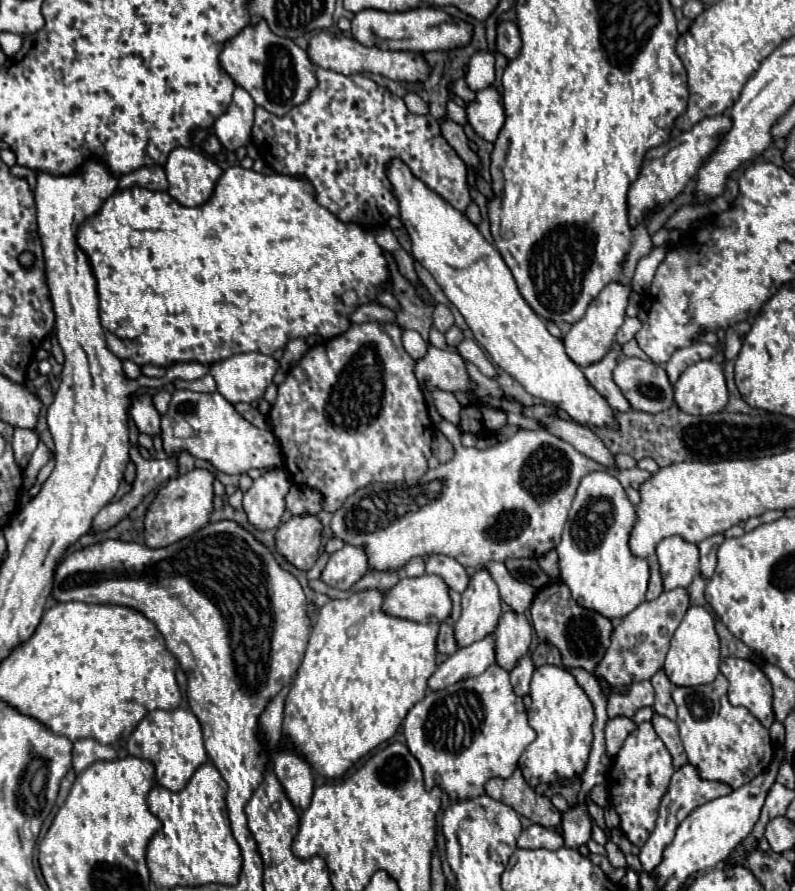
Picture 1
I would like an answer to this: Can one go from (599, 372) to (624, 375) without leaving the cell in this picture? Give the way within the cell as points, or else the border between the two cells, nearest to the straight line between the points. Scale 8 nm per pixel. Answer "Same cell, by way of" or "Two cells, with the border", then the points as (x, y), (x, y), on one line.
Two cells, with the border (623, 357), (620, 358), (619, 364), (616, 364), (615, 370), (612, 372), (612, 378), (629, 403)

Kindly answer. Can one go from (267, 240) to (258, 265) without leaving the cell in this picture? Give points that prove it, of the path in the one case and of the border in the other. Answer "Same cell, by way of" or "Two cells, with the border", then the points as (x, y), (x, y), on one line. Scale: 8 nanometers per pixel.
Same cell, by way of (264, 251)

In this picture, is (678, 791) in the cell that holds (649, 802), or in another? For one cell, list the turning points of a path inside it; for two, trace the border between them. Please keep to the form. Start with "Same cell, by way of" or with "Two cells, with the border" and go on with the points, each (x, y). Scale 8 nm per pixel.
Two cells, with the border (640, 848), (647, 842), (655, 828), (661, 799), (665, 796), (671, 777), (676, 770)

